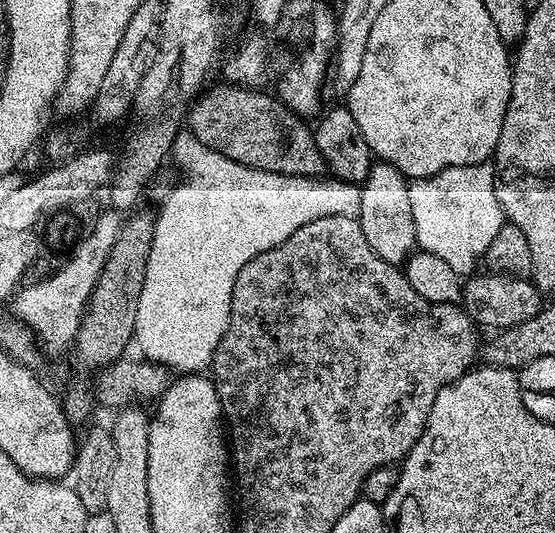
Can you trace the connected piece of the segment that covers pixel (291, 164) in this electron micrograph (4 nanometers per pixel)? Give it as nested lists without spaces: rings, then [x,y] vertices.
[[[222,84],[220,88],[212,89],[208,94],[200,97],[192,106],[189,114],[187,111],[186,122],[188,118],[187,129],[189,133],[193,134],[195,138],[202,144],[210,148],[211,151],[218,152],[219,155],[226,156],[227,159],[234,160],[235,163],[246,164],[247,167],[258,168],[262,171],[268,172],[278,172],[280,175],[302,175],[304,177],[321,177],[326,171],[327,166],[321,158],[321,154],[317,150],[315,135],[313,131],[301,123],[303,122],[297,115],[290,112],[285,113],[285,111],[280,107],[279,101],[274,99],[271,95],[266,96],[260,94],[261,91],[254,91],[253,89],[247,87],[239,87],[235,84]]]

